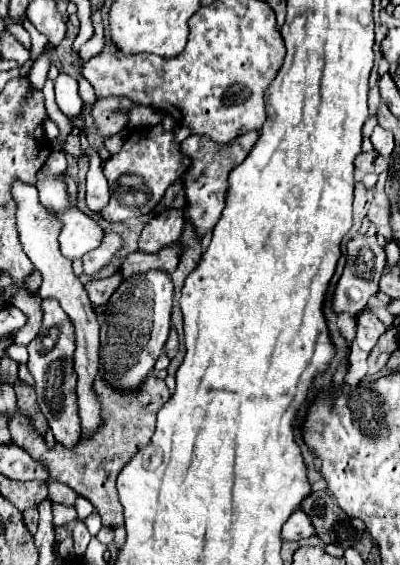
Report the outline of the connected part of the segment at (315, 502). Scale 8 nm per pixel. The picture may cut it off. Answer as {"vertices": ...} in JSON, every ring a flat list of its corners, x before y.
{"vertices":[[328,491,310,493,302,501,300,509,310,517,316,535,324,543,334,543,340,545,342,549,354,547,366,529,360,519,348,517,342,511,338,507,338,501,334,501,334,495]]}

